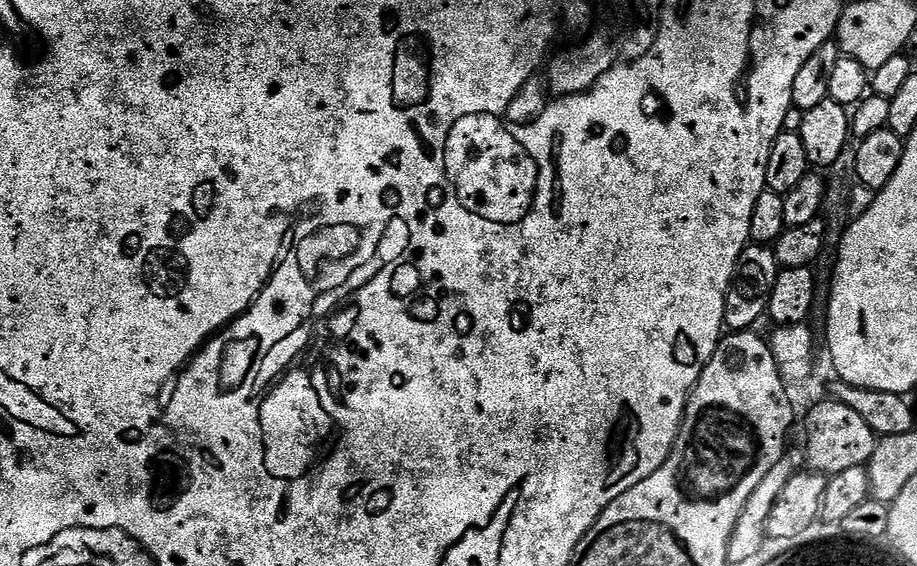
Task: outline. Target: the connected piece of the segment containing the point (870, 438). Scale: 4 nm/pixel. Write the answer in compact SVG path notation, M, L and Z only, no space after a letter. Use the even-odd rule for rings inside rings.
M835 398L824 399L803 417L806 464L811 471L835 474L850 466L867 465L876 449L877 435L860 414Z

